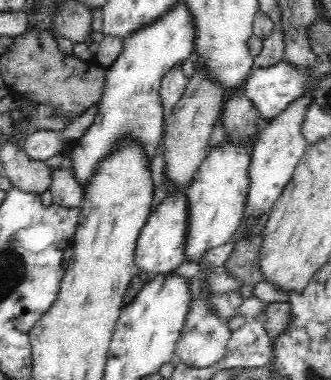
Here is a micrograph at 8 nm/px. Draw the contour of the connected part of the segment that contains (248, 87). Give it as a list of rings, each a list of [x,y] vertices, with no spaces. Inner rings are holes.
[[[281,59],[267,68],[254,68],[243,86],[243,93],[264,122],[281,114],[305,92],[305,75]]]

